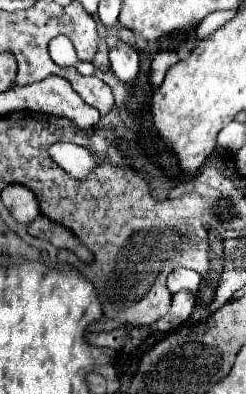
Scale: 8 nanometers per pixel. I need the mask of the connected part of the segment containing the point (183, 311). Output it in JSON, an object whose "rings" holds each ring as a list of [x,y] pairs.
{"rings":[[[184,290],[184,292],[176,292],[172,294],[172,308],[170,312],[160,318],[156,324],[152,324],[152,330],[162,330],[162,332],[170,332],[174,328],[178,328],[182,322],[186,322],[186,318],[190,316],[194,308],[194,294]]]}

